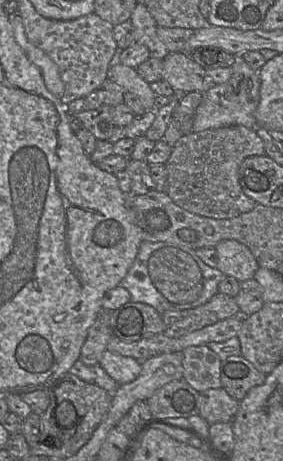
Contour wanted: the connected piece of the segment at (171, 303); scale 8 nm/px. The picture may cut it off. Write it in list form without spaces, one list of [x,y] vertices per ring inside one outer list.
[[[143,241],[119,285],[129,291],[131,301],[151,305],[162,314],[193,309],[207,303],[219,292],[218,285],[224,277],[217,268],[206,265],[193,249],[175,243]]]

